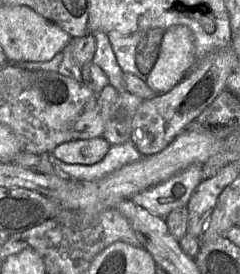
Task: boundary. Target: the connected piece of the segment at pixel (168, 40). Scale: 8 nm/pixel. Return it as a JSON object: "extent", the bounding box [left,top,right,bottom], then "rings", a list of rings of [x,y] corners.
{"extent":[146,25,195,94],"rings":[[[174,25],[164,31],[157,60],[146,84],[157,94],[164,94],[179,83],[195,63],[195,45],[191,30]]]}

